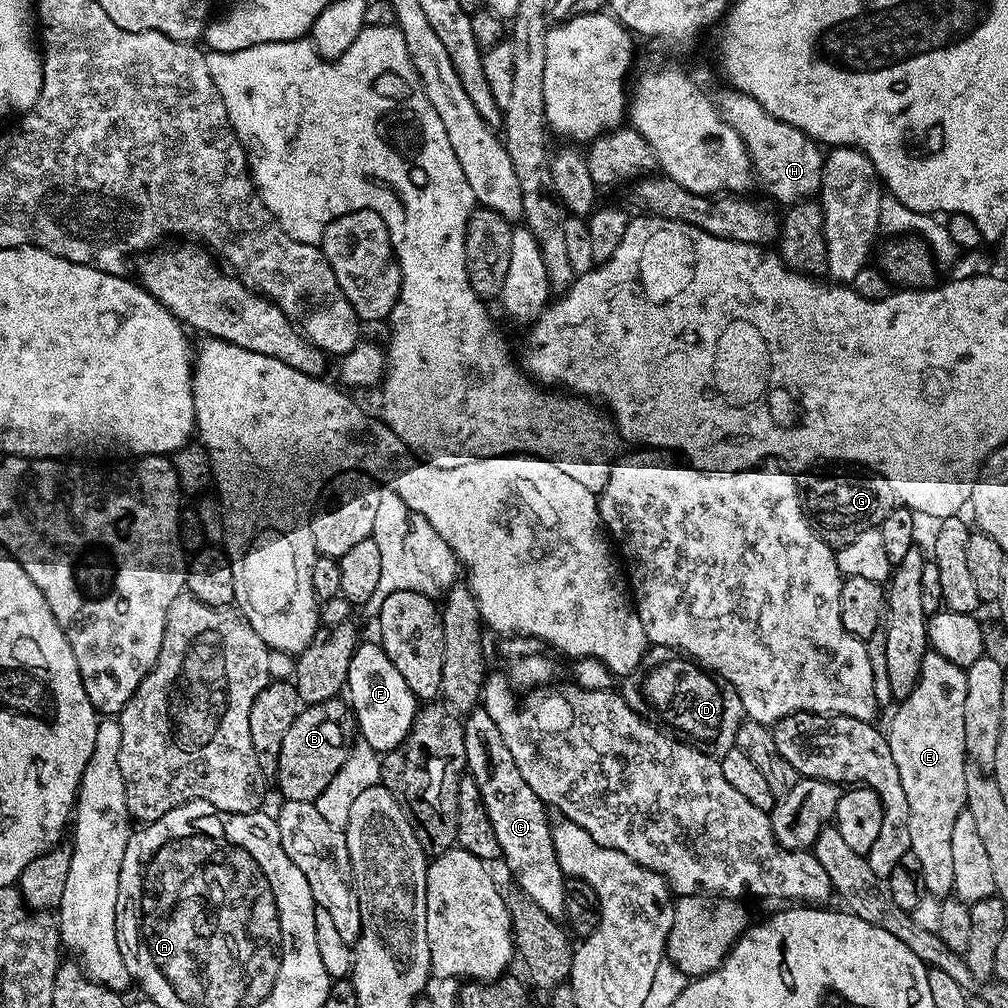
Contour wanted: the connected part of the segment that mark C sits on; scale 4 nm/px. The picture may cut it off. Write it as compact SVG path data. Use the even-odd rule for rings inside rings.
M477 706L467 713L462 720L464 741L466 742L467 775L478 782L478 790L482 794L482 802L486 806L486 814L490 814L490 826L494 826L494 834L498 834L498 846L503 863L508 863L512 876L521 893L530 897L546 914L557 918L563 917L566 893L566 877L560 871L558 854L554 850L552 830L550 827L549 809L526 786L526 778L514 766L514 757L510 755L510 746L498 731L494 718L486 714L482 706Z

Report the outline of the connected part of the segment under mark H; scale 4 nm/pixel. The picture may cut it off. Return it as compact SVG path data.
M724 90L720 97L715 97L714 103L720 109L720 117L735 130L746 146L758 184L777 200L777 205L796 204L799 200L815 197L819 193L825 153L812 137L774 118L774 114L758 106L754 98L735 90Z

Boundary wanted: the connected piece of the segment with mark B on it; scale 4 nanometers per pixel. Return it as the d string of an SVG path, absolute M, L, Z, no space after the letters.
M343 699L327 700L321 704L301 707L278 754L278 770L274 783L280 787L281 797L294 802L314 802L330 786L330 778L344 765L350 751L350 739L344 727L350 724L350 708Z

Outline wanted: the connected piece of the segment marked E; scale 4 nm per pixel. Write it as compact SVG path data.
M929 651L923 658L922 670L914 690L905 700L895 705L896 713L892 716L892 725L886 728L890 754L898 766L897 778L906 790L906 802L910 805L910 842L912 852L922 862L922 882L924 892L937 898L953 895L954 861L952 859L952 833L958 814L966 808L966 682L968 673L956 663L942 657L937 652Z

